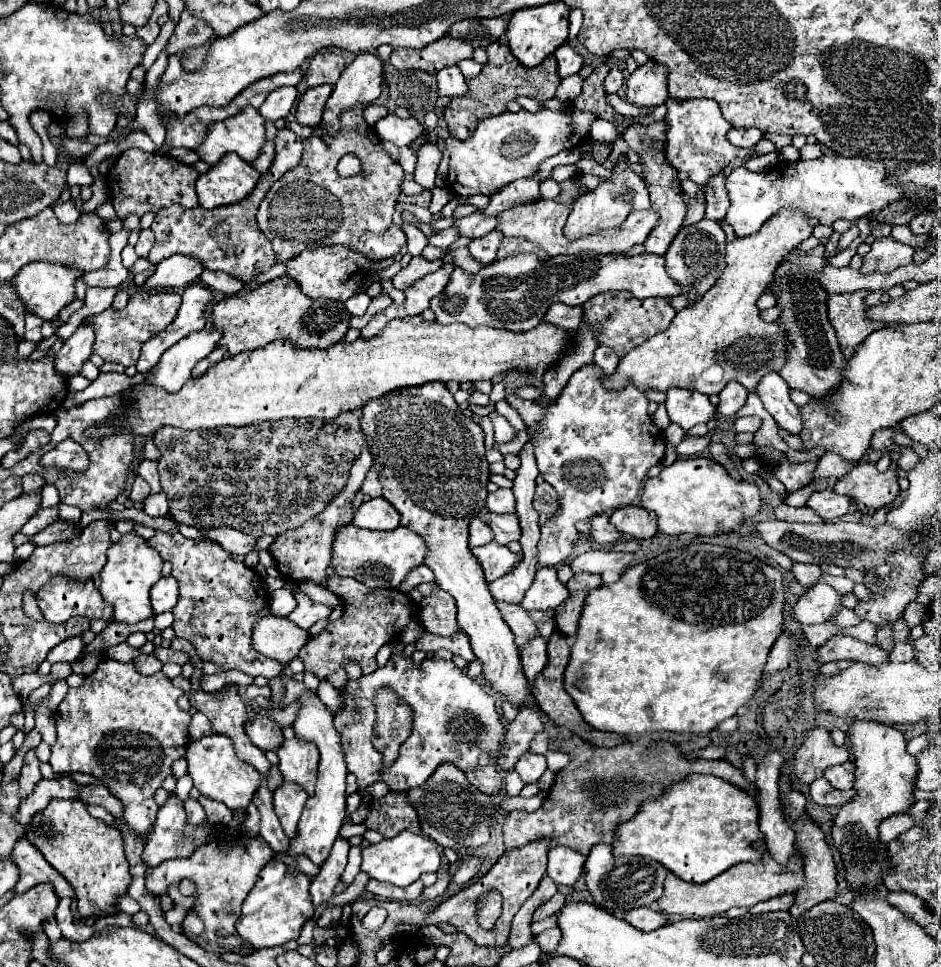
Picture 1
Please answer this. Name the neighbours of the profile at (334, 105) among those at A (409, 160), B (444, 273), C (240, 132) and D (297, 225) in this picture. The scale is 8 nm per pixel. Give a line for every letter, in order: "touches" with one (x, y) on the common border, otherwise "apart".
A: apart
B: apart
C: apart
D: touches (338, 119)

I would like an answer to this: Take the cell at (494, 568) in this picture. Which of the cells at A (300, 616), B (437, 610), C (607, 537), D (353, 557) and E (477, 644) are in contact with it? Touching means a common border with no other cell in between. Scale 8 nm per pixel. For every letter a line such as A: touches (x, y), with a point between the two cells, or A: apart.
A: apart
B: apart
C: apart
D: apart
E: touches (479, 565)

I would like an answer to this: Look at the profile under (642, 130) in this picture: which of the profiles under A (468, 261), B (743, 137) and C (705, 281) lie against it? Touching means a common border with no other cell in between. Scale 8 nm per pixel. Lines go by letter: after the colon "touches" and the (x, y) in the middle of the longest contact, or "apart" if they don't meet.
A: apart
B: apart
C: touches (672, 241)

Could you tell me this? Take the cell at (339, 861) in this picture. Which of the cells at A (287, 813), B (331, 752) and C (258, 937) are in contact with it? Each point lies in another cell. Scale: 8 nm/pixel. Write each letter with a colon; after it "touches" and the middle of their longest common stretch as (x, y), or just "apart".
A: apart
B: touches (329, 852)
C: touches (310, 894)

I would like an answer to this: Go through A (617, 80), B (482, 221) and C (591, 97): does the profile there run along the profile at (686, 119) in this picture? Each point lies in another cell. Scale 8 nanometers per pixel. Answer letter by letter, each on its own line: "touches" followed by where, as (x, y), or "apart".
A: apart
B: apart
C: apart

